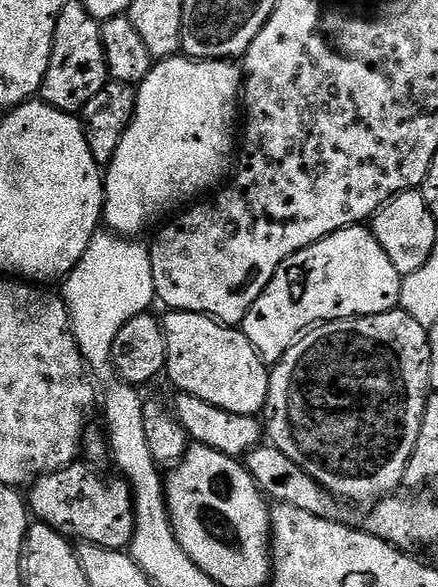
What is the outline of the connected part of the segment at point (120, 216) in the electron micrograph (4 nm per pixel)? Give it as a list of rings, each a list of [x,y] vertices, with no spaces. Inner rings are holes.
[[[174,57],[154,65],[151,73],[137,87],[137,108],[133,119],[103,175],[104,226],[122,237],[137,237],[152,219],[165,214],[168,216],[212,192],[235,167],[235,148],[239,139],[235,131],[233,135],[233,126],[239,123],[239,100],[242,95],[243,71],[236,62]]]

